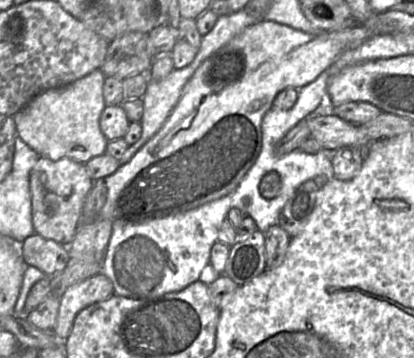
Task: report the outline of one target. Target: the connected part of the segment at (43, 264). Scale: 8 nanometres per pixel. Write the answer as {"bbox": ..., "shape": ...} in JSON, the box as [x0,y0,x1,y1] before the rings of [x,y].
{"bbox":[20,233,70,277],"shape":[[[36,233],[21,242],[20,251],[28,266],[40,269],[48,277],[62,271],[70,259],[66,246]]]}

